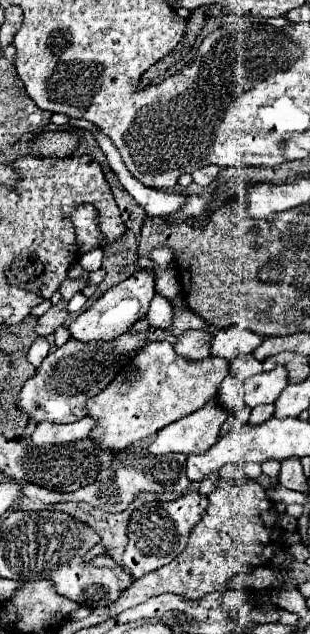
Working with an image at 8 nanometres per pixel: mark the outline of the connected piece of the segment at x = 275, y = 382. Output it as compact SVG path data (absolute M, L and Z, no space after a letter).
M277 365L275 369L257 373L245 381L243 401L247 407L255 407L261 403L273 403L287 385L289 385L287 367Z

